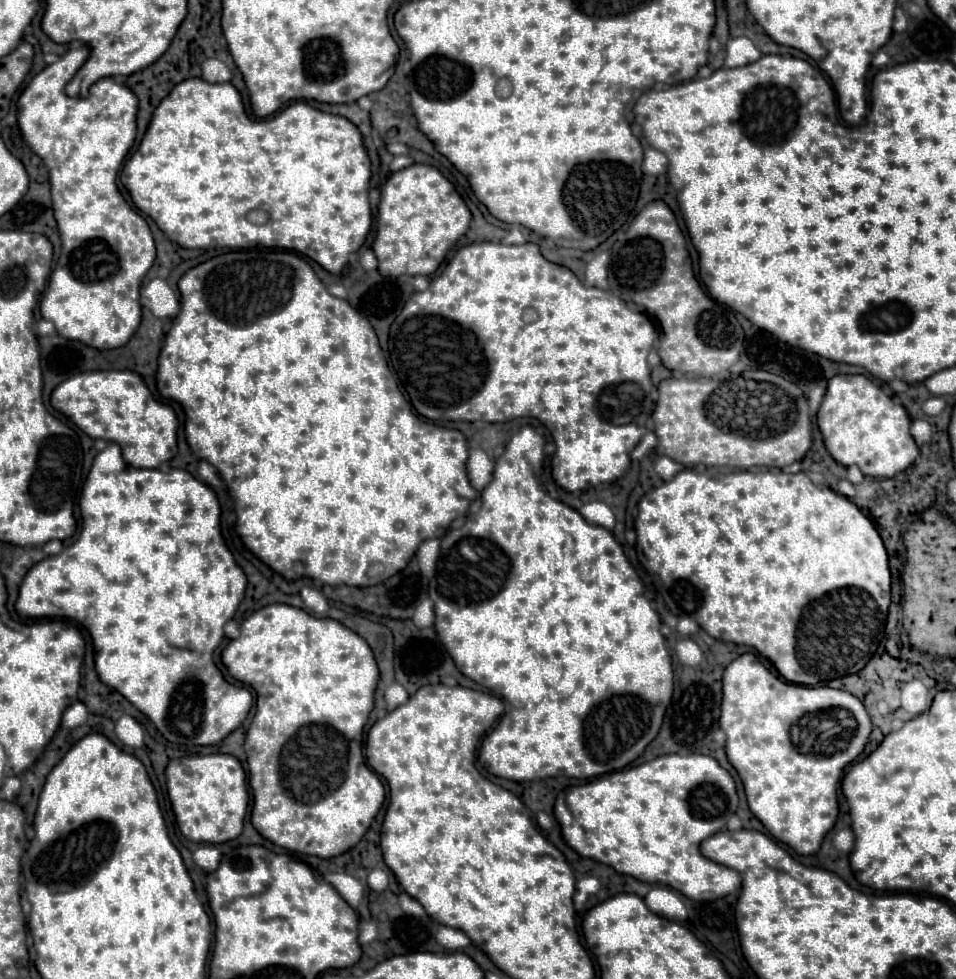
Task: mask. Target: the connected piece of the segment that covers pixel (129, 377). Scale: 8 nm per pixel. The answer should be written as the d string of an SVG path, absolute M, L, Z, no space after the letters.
M86 371L60 383L50 405L66 415L92 439L104 439L122 447L122 457L132 467L156 469L176 453L178 419L170 405L156 401L142 377L132 371Z

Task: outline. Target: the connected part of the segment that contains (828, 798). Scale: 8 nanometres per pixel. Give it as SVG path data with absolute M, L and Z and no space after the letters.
M744 653L740 655L738 659L734 659L726 669L724 669L724 675L722 675L722 705L720 705L720 727L722 731L726 733L726 757L728 761L732 763L732 767L736 769L738 777L742 779L742 785L744 785L744 793L746 793L746 799L748 799L748 807L750 811L754 813L754 817L770 831L772 837L776 837L778 841L786 843L788 847L792 847L798 855L812 855L820 849L820 843L824 839L824 835L834 827L834 821L838 817L838 795L836 795L836 789L838 789L838 781L842 779L844 775L844 767L848 767L862 751L864 751L864 745L868 741L868 735L872 731L872 725L870 725L870 717L862 705L860 699L856 699L854 695L846 693L846 691L840 691L840 689L832 689L832 687L806 687L806 685L794 685L794 683L788 683L784 681L782 677L774 675L772 671L768 671L756 655L752 653Z

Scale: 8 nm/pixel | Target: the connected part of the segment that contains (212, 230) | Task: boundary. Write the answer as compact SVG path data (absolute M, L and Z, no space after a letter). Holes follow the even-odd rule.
M186 79L182 83L178 83L172 93L160 101L160 105L154 109L152 113L152 121L142 137L140 147L134 151L134 155L126 161L122 173L120 173L120 181L126 185L126 189L130 191L130 197L134 201L134 205L146 213L150 219L156 221L156 225L180 247L186 249L208 249L208 247L230 247L230 249L246 249L246 247L264 247L268 249L284 249L296 251L314 259L318 265L322 265L326 271L338 275L342 271L342 267L348 261L348 255L358 251L360 245L364 243L370 225L372 225L372 213L370 213L370 203L368 203L368 181L370 181L370 159L366 155L366 149L362 145L362 135L356 129L356 125L352 125L348 119L338 117L338 115L330 115L330 113L322 113L314 107L310 107L308 103L292 103L286 109L282 109L280 113L276 113L270 119L262 119L262 121L252 121L242 105L240 93L234 89L232 83L208 83L204 79ZM264 213L264 223L258 221L258 217Z

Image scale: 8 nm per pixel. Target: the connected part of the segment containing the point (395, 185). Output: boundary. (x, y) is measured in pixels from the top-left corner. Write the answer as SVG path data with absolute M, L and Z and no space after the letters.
M414 163L390 175L382 187L378 205L378 227L372 251L378 259L382 277L432 275L448 249L466 233L470 211L452 183L434 167Z

